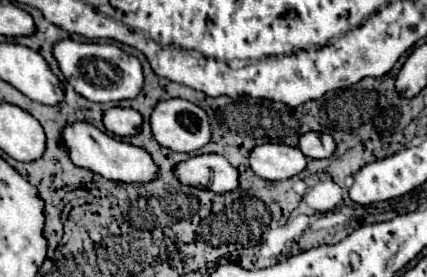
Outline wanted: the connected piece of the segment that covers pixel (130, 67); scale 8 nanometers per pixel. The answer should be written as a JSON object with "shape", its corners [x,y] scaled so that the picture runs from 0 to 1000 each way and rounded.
{"shape":[[[145,144],[126,166],[126,202],[141,231],[145,267],[173,310],[173,325],[215,368],[276,368],[319,354],[333,332],[337,267],[328,217],[295,195],[272,159]]]}

